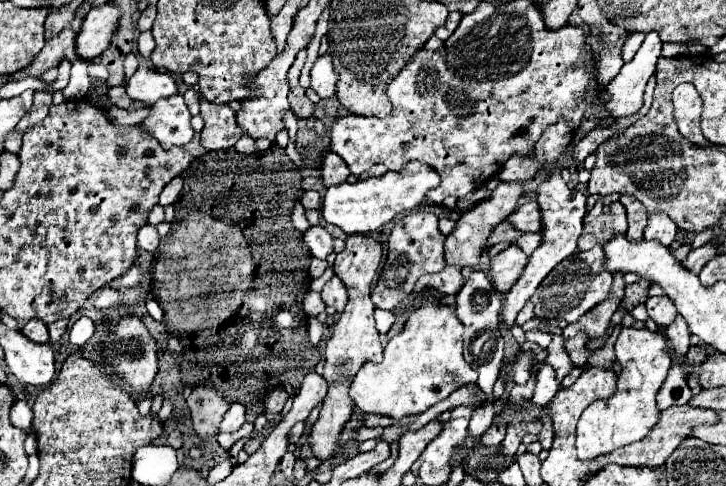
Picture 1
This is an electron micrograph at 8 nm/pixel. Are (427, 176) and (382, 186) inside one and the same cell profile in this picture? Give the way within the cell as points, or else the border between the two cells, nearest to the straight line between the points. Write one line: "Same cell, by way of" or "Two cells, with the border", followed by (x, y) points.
Same cell, by way of (405, 184)

